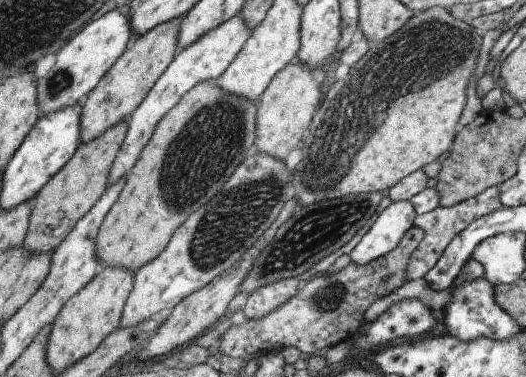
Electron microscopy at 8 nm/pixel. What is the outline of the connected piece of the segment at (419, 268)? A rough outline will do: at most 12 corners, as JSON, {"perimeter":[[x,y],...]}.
{"perimeter":[[500,187],[417,215],[424,239],[405,282],[425,277],[458,233],[502,207]]}

